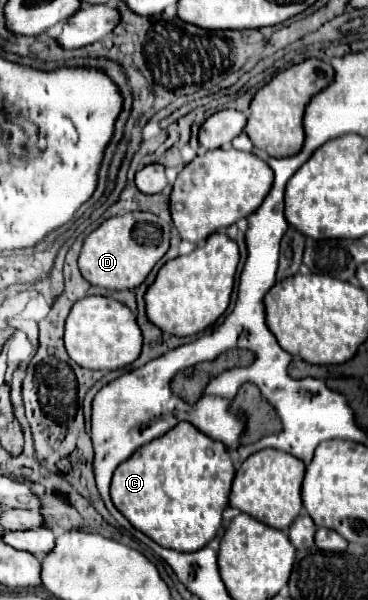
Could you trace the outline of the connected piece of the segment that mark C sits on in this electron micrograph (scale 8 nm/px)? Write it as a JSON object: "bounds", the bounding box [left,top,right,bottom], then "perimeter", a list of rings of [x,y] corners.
{"bounds":[110,423,234,551],"perimeter":[[[178,423],[162,437],[142,445],[142,449],[136,449],[126,463],[118,465],[112,477],[110,495],[116,509],[132,523],[132,527],[148,535],[152,541],[156,539],[158,545],[170,547],[174,551],[198,551],[210,539],[214,539],[220,529],[222,511],[228,507],[232,479],[234,465],[228,449],[222,443],[206,437],[202,431],[194,429],[194,425]]]}

